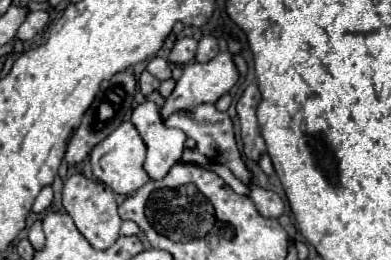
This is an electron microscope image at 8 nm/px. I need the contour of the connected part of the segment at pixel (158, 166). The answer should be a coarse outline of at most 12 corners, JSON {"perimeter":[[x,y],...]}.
{"perimeter":[[141,103],[131,123],[147,145],[143,169],[155,181],[181,159],[185,133],[159,107]]}

